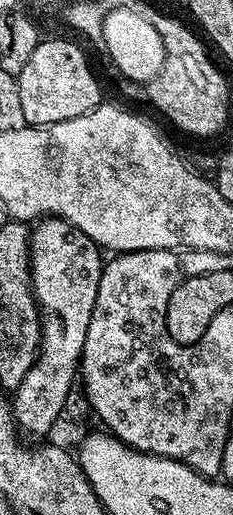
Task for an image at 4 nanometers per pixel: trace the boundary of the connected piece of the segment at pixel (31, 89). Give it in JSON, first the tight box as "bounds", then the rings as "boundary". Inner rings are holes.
{"bounds":[17,37,104,126],"boundary":[[[44,37],[33,48],[33,56],[21,68],[17,76],[19,82],[19,110],[23,113],[22,121],[28,126],[48,126],[57,124],[61,120],[73,120],[73,116],[85,116],[85,112],[95,110],[104,101],[103,90],[83,55],[83,50],[75,42],[66,42],[63,38]]]}

